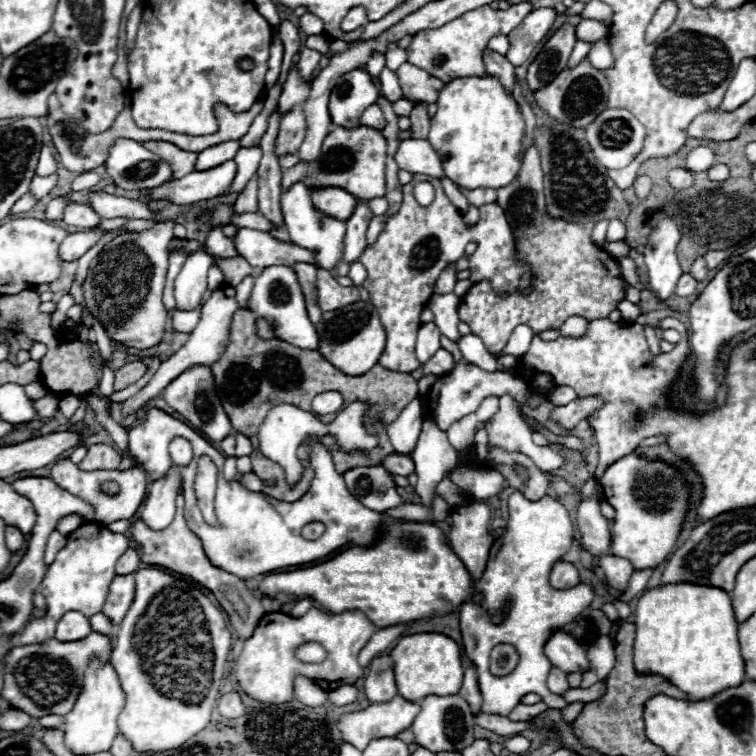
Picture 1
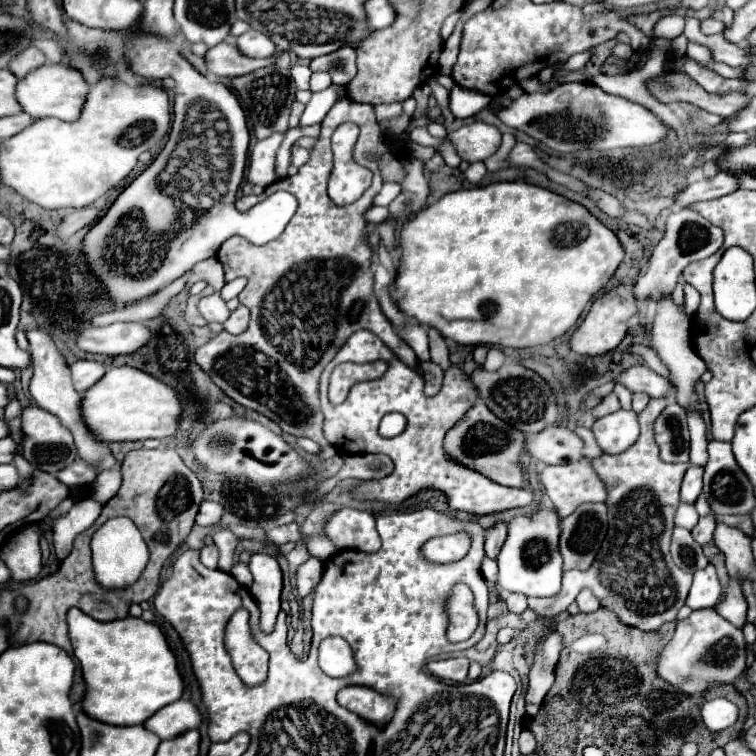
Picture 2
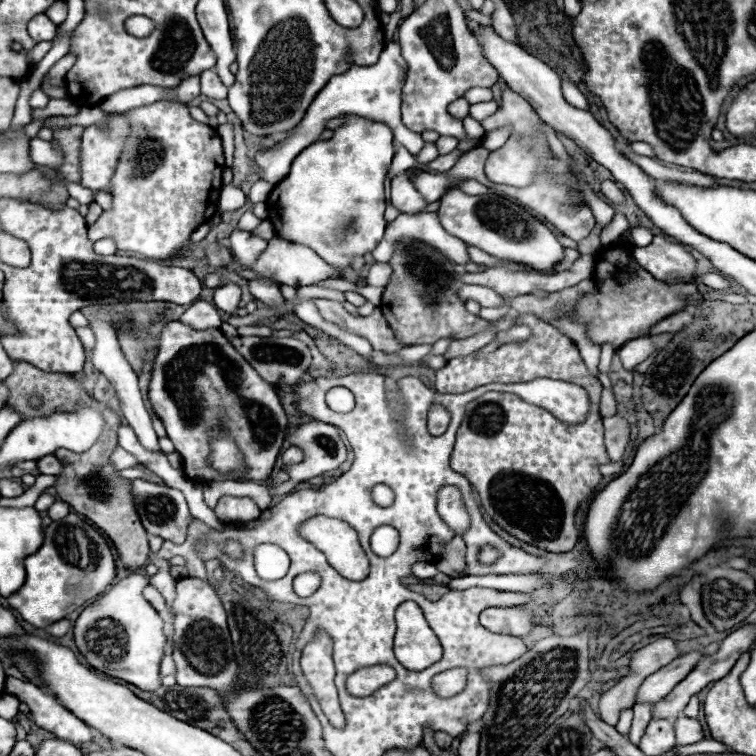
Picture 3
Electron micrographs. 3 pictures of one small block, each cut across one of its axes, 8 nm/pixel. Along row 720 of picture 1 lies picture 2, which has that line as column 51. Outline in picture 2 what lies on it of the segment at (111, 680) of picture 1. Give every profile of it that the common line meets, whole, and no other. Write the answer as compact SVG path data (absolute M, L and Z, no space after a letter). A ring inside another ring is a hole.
M64 62L62 64L44 64L44 66L32 70L16 86L16 98L22 104L24 112L28 112L34 118L52 116L52 118L60 118L66 122L74 122L80 118L88 92L90 92L90 84L82 76L82 72Z

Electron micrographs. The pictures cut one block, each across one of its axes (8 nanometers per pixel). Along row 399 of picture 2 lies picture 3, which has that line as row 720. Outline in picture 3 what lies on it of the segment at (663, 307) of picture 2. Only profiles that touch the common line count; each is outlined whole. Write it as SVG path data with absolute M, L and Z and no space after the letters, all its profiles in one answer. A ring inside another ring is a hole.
M680 716L674 722L674 728L676 728L676 742L678 744L696 744L704 738L704 730L696 718Z

